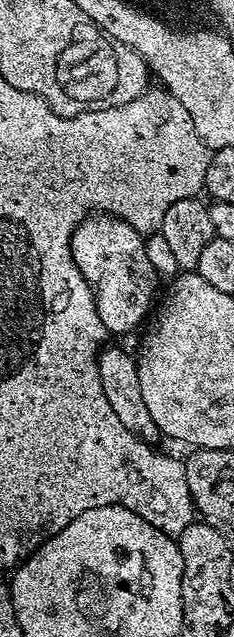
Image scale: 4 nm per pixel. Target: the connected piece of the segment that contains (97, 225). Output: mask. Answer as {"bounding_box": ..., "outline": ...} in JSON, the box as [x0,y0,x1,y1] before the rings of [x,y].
{"bounding_box":[71,214,157,332],"outline":[[[91,214],[81,220],[71,236],[71,256],[95,295],[95,309],[104,329],[131,332],[156,303],[157,275],[146,254],[144,237],[118,216]]]}

